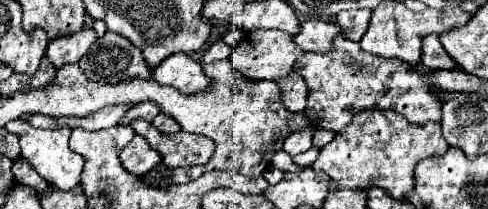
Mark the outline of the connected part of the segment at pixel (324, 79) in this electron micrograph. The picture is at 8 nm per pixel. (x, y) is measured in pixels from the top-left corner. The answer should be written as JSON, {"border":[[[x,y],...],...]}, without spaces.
{"border":[[[338,33],[332,43],[332,51],[304,53],[294,63],[294,71],[304,77],[308,85],[306,115],[314,127],[340,131],[364,109],[392,109],[404,115],[410,123],[440,121],[442,103],[436,99],[418,67],[402,63],[402,59],[374,57],[342,33]]]}

